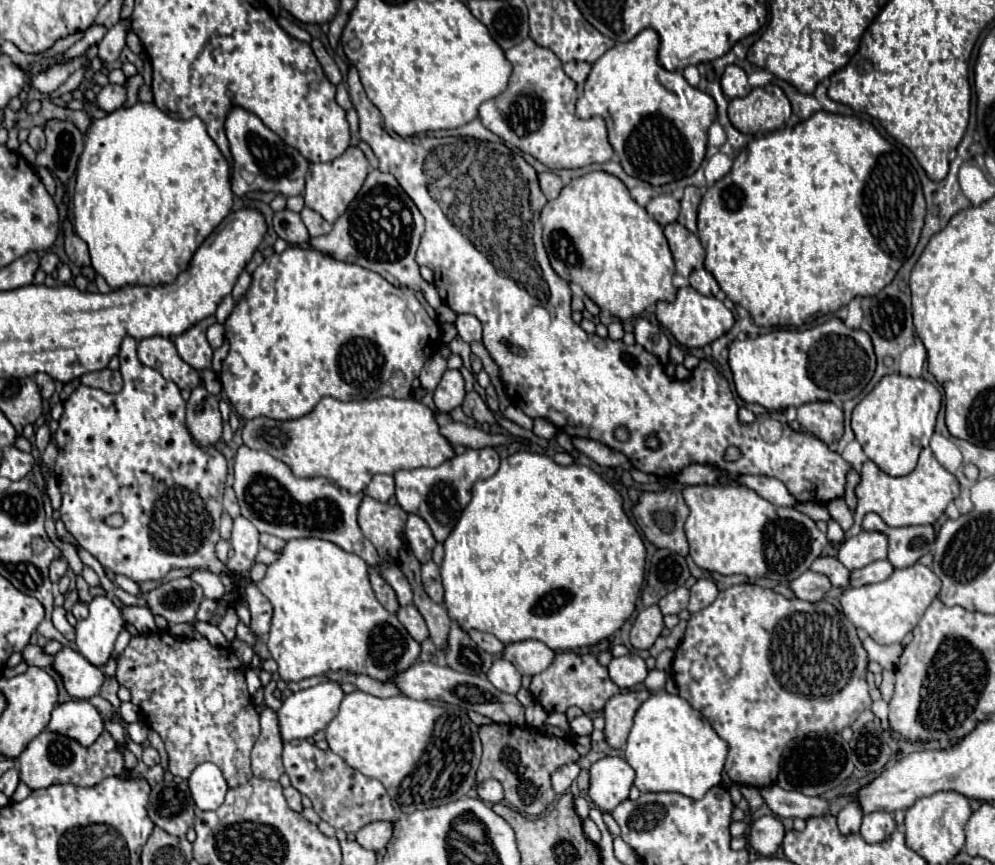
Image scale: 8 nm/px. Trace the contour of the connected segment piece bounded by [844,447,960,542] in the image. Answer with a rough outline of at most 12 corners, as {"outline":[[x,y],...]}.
{"outline":[[922,449],[916,469],[890,477],[872,461],[856,487],[854,527],[878,513],[888,527],[930,525],[960,493]]}

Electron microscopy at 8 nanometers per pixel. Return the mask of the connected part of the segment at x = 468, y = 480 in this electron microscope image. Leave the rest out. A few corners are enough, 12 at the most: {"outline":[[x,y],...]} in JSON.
{"outline":[[492,447],[394,475],[398,505],[442,543],[498,471]]}

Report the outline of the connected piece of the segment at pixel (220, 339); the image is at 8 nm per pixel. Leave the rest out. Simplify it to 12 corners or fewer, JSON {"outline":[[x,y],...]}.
{"outline":[[224,325],[208,329],[208,343],[218,349],[224,343]]}

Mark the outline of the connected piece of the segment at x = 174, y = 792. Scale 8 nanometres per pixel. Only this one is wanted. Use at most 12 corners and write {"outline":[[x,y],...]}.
{"outline":[[160,781],[148,815],[166,833],[186,837],[194,823],[188,783]]}

